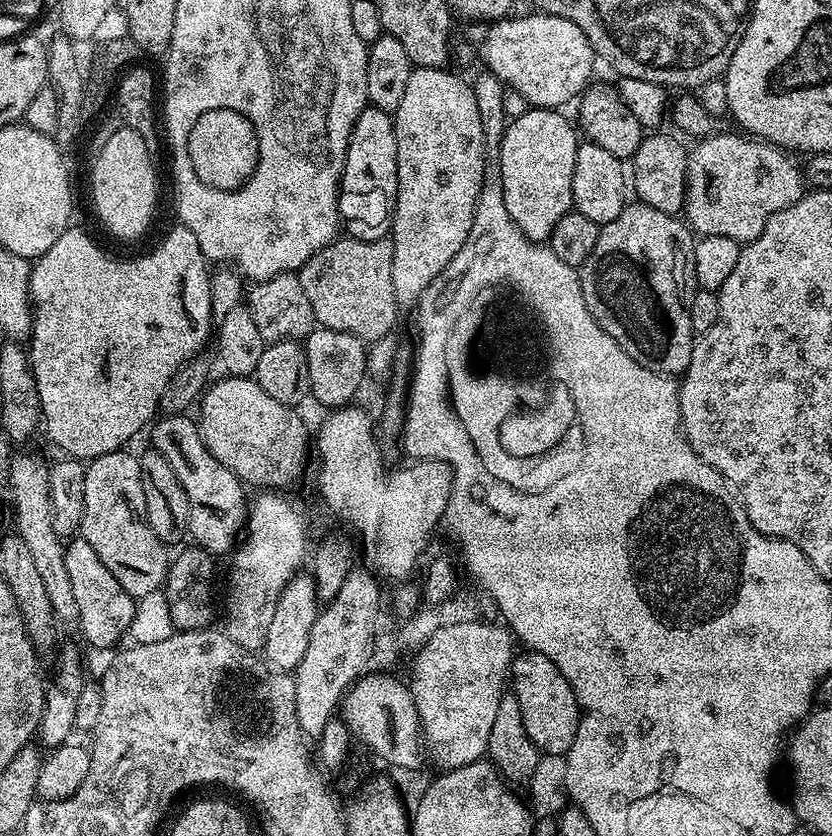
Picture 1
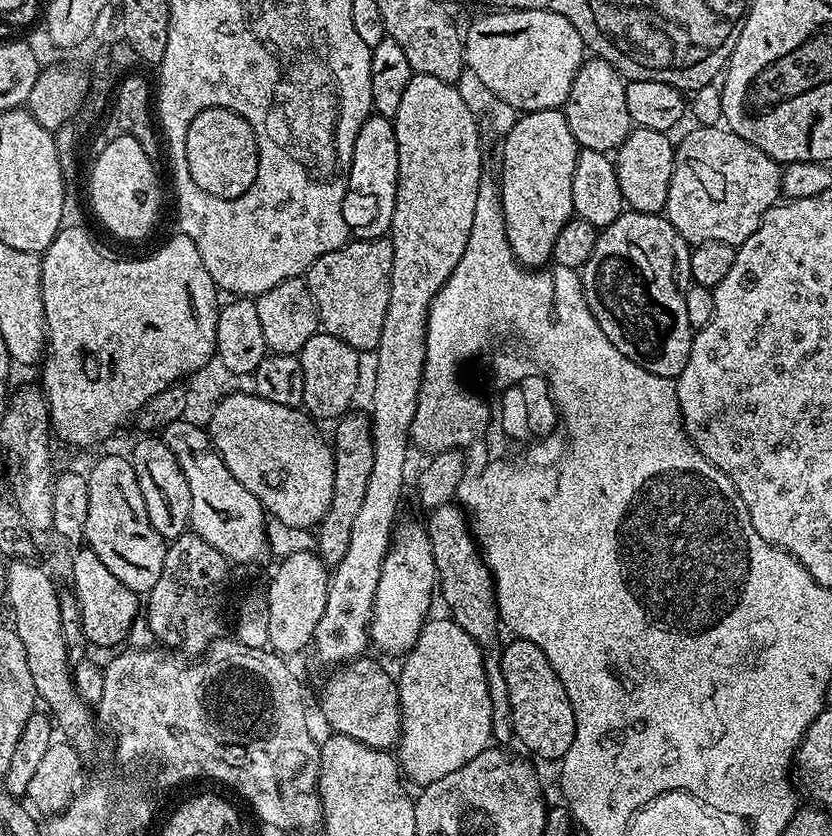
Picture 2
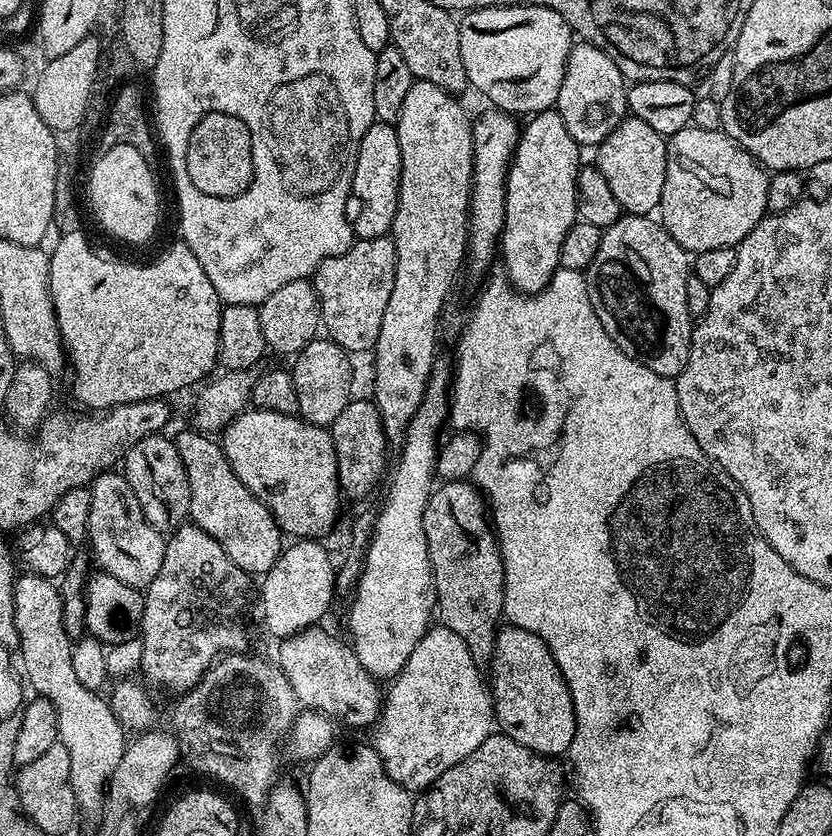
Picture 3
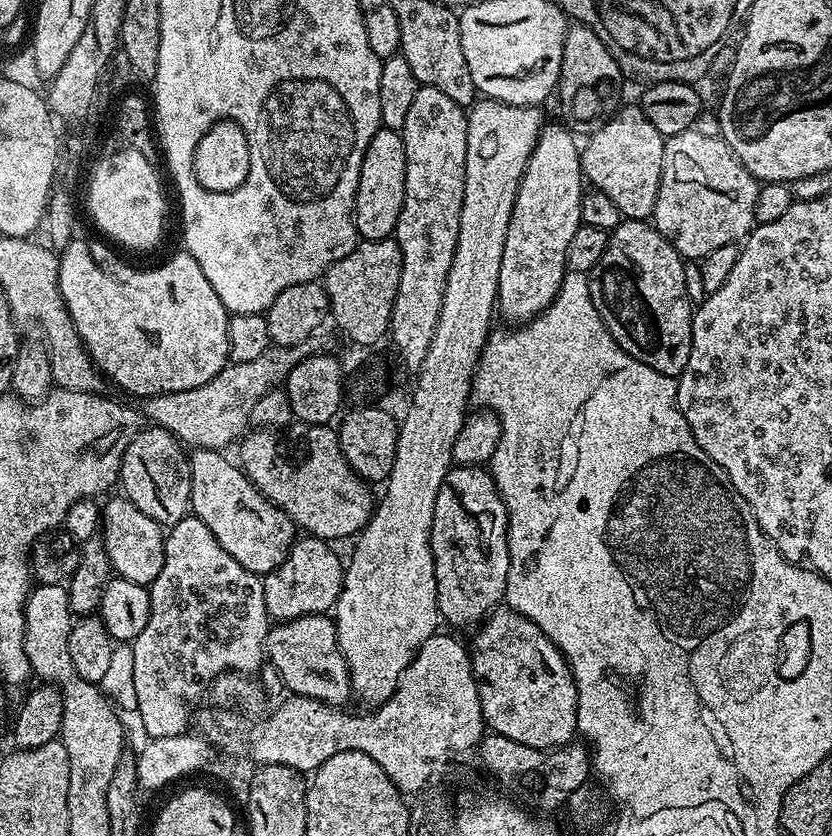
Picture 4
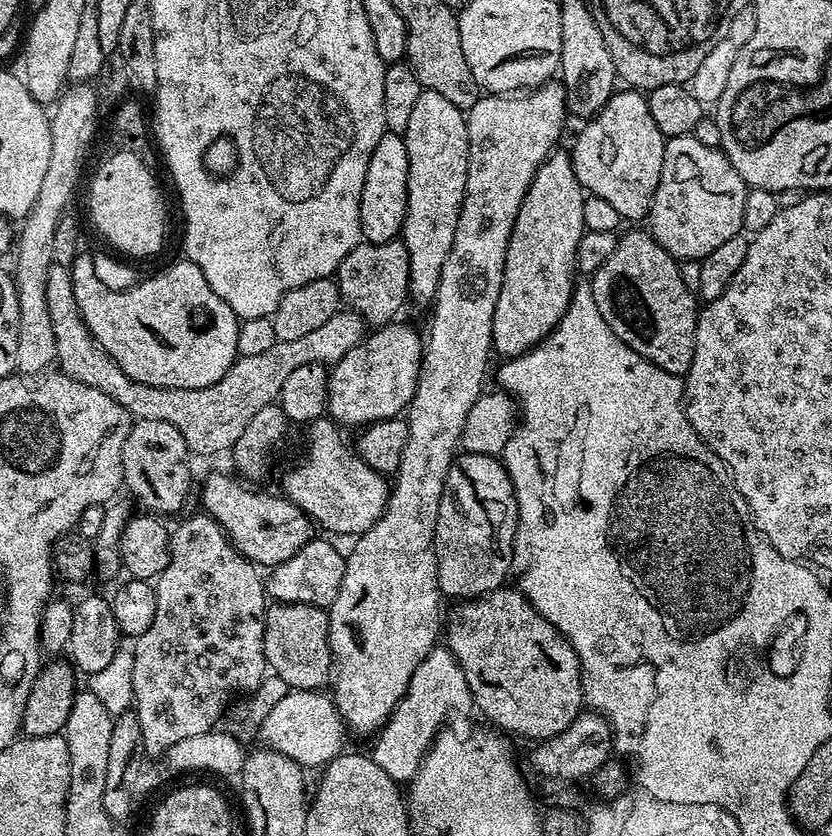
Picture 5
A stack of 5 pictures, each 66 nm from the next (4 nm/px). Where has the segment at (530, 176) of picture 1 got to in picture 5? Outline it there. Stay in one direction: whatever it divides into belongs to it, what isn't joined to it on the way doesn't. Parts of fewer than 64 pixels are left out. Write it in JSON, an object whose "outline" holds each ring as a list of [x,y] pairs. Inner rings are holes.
{"outline":[[[552,151],[544,160],[538,174],[534,174],[534,182],[530,182],[530,190],[526,190],[526,198],[522,198],[522,206],[510,234],[502,290],[498,294],[498,306],[492,319],[492,347],[495,355],[500,355],[500,358],[520,356],[529,352],[539,340],[546,339],[554,326],[558,326],[562,314],[572,301],[572,276],[577,275],[576,251],[586,230],[582,222],[582,206],[586,193],[574,174],[571,155],[567,151],[560,151]]]}

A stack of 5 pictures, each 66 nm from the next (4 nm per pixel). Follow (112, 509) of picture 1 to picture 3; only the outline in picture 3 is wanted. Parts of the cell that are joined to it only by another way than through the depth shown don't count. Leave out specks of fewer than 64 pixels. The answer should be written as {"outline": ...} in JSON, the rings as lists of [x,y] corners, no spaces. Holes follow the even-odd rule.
{"outline":[[[109,470],[97,476],[90,485],[90,522],[87,543],[92,544],[91,555],[103,571],[114,574],[118,582],[126,582],[131,588],[147,589],[150,582],[162,570],[165,533],[160,532],[142,514],[138,494],[130,490],[130,482],[119,471]]]}

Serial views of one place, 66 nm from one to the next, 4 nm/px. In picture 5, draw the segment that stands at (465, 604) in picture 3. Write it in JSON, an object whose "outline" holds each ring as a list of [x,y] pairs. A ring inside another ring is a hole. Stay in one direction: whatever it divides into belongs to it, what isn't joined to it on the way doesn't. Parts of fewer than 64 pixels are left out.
{"outline":[[[461,451],[456,459],[452,461],[448,478],[446,481],[447,494],[440,499],[438,506],[438,522],[436,523],[436,537],[434,538],[434,550],[436,551],[436,573],[440,583],[440,595],[452,599],[452,602],[463,602],[466,600],[475,600],[477,596],[484,596],[487,592],[493,592],[496,588],[505,587],[507,578],[512,572],[512,543],[516,541],[516,495],[514,486],[510,482],[508,472],[504,468],[503,459],[486,454],[474,454],[473,452]]]}

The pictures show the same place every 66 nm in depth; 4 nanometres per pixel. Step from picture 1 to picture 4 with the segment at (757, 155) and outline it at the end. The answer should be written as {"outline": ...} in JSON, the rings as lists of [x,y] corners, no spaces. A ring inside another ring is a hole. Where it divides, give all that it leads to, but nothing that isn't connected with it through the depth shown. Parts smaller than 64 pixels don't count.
{"outline":[[[690,127],[682,134],[674,134],[665,139],[662,178],[650,220],[685,261],[699,262],[706,254],[711,254],[722,246],[743,241],[752,231],[756,224],[756,203],[760,186],[761,181],[754,179],[750,170],[742,166],[742,162],[725,140],[720,136],[709,138],[698,134],[695,127]]]}

